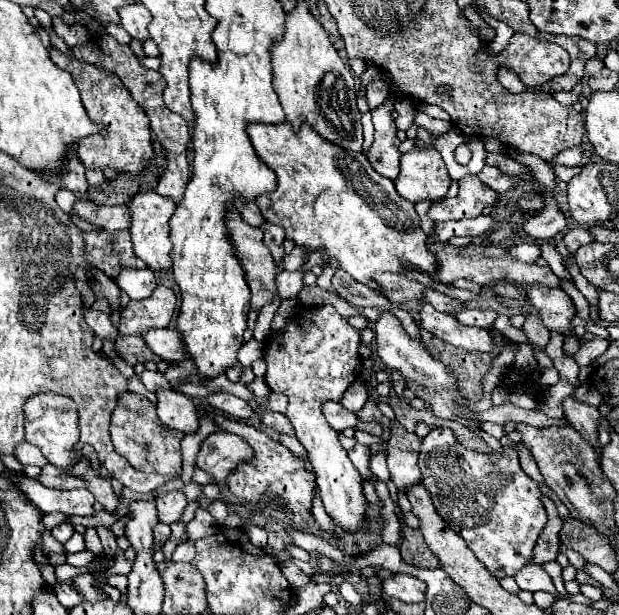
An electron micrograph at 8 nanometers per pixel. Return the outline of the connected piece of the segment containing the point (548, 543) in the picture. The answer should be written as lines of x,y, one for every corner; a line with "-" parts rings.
543,495
543,503
547,509
547,525
543,527
543,531
539,533
537,545
535,545
535,561
537,563
545,563
545,561
555,561
557,551
559,551
559,529
561,529
561,517
557,513
555,503

